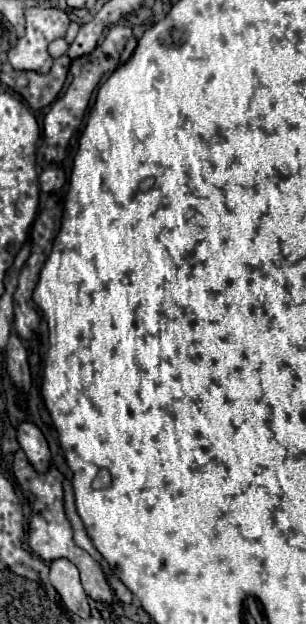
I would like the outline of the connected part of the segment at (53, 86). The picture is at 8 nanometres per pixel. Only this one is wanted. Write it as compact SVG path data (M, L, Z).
M64 54L56 58L52 70L48 74L38 74L38 72L26 72L28 86L20 88L20 96L30 104L30 108L40 110L48 104L52 104L62 90L68 70L70 70L70 58Z

